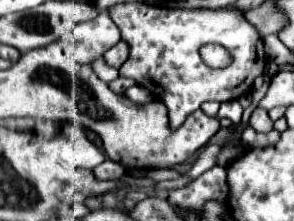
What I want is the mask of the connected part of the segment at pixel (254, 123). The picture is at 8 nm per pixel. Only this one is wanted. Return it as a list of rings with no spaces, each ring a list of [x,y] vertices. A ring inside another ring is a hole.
[[[254,110],[252,116],[250,116],[250,126],[256,132],[270,132],[270,130],[274,130],[274,122],[270,120],[266,110]]]

